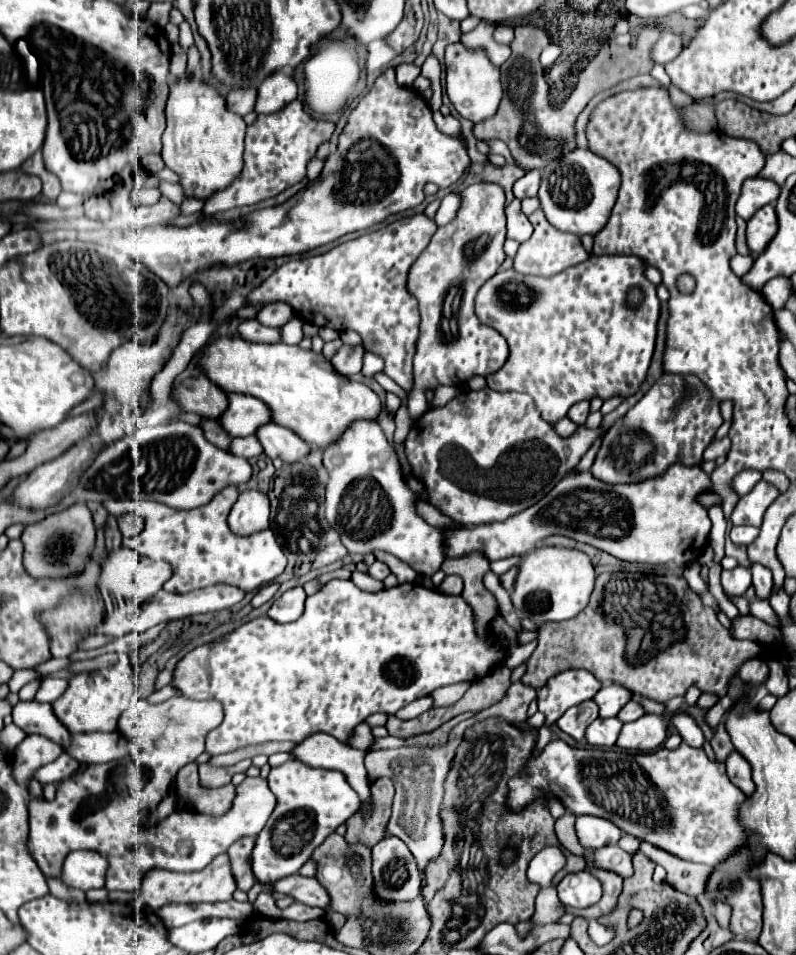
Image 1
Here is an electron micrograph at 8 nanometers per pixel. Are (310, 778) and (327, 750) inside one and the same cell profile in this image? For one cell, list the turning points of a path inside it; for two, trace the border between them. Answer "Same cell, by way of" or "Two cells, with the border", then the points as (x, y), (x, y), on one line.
Two cells, with the border (292, 758), (298, 759), (301, 763), (312, 768), (341, 771), (348, 779), (349, 785), (359, 794), (362, 805)

